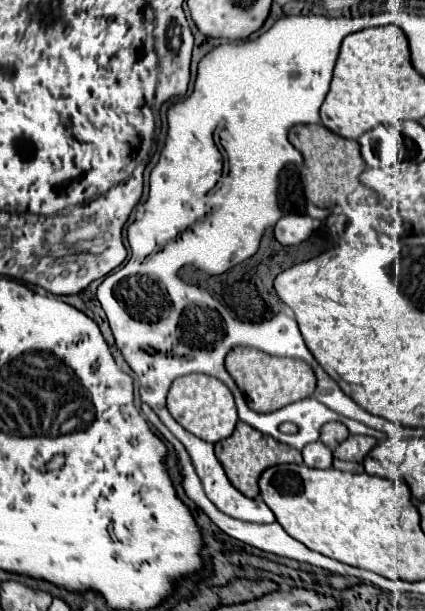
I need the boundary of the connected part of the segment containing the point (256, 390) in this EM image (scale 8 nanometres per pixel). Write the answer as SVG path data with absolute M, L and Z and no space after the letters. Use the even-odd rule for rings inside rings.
M236 346L228 352L226 370L234 378L240 392L244 394L246 404L256 412L280 410L282 406L288 406L292 402L312 396L316 388L316 376L304 360L278 358L278 356L260 352L256 348L248 348L248 346Z

